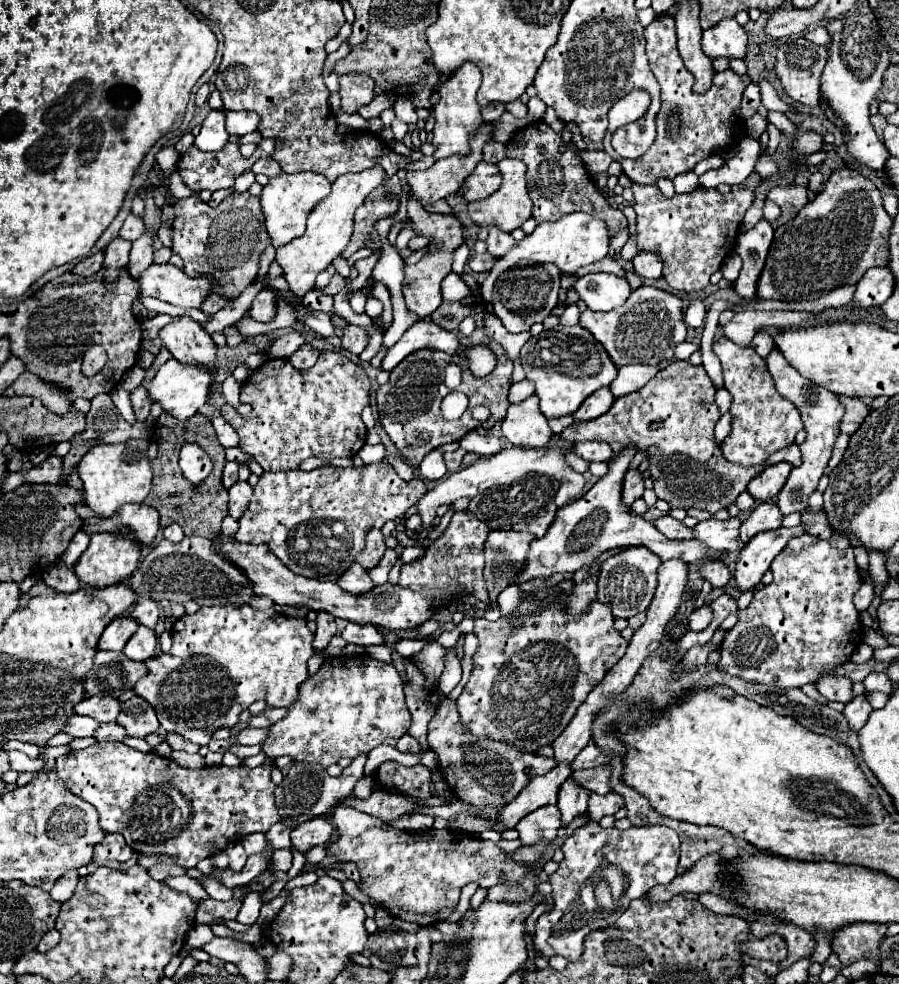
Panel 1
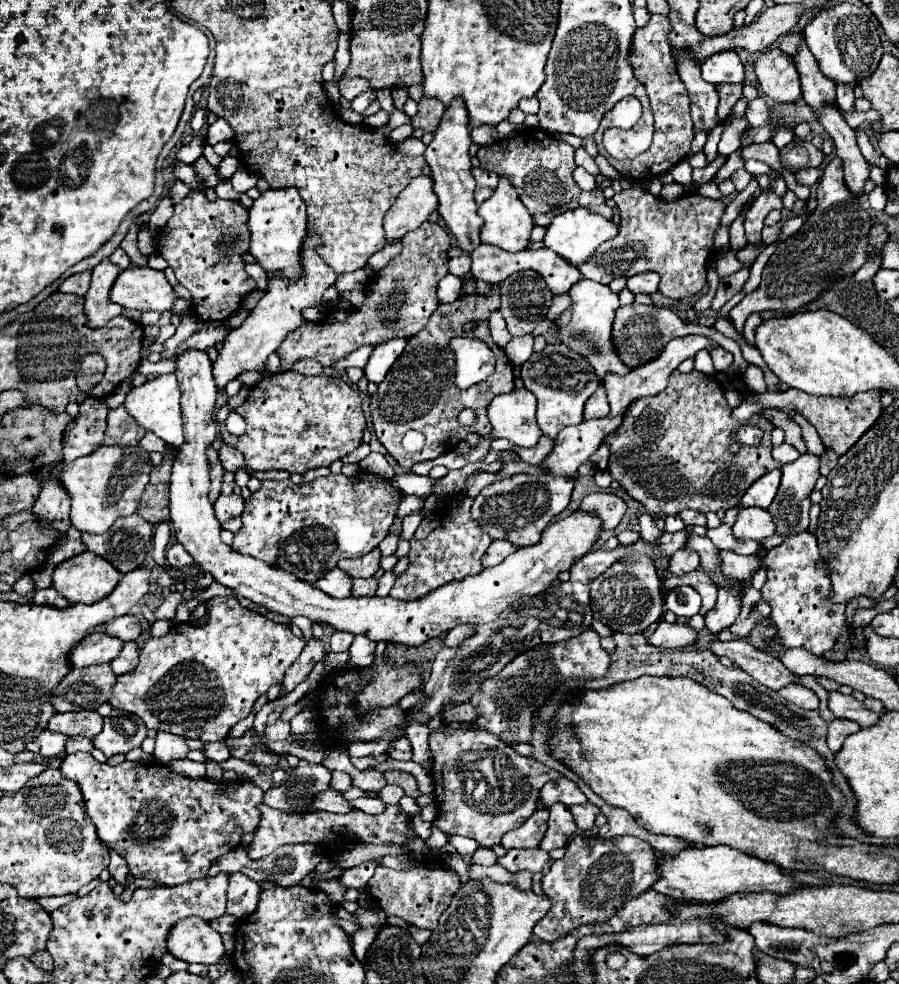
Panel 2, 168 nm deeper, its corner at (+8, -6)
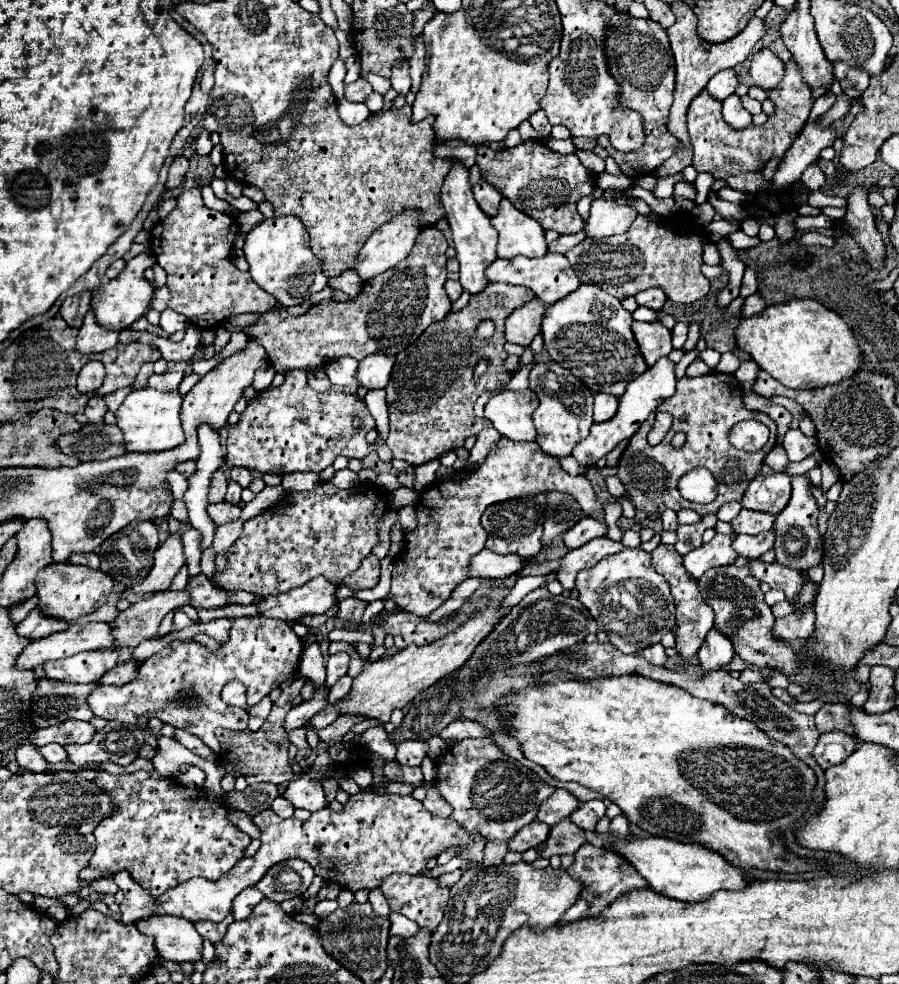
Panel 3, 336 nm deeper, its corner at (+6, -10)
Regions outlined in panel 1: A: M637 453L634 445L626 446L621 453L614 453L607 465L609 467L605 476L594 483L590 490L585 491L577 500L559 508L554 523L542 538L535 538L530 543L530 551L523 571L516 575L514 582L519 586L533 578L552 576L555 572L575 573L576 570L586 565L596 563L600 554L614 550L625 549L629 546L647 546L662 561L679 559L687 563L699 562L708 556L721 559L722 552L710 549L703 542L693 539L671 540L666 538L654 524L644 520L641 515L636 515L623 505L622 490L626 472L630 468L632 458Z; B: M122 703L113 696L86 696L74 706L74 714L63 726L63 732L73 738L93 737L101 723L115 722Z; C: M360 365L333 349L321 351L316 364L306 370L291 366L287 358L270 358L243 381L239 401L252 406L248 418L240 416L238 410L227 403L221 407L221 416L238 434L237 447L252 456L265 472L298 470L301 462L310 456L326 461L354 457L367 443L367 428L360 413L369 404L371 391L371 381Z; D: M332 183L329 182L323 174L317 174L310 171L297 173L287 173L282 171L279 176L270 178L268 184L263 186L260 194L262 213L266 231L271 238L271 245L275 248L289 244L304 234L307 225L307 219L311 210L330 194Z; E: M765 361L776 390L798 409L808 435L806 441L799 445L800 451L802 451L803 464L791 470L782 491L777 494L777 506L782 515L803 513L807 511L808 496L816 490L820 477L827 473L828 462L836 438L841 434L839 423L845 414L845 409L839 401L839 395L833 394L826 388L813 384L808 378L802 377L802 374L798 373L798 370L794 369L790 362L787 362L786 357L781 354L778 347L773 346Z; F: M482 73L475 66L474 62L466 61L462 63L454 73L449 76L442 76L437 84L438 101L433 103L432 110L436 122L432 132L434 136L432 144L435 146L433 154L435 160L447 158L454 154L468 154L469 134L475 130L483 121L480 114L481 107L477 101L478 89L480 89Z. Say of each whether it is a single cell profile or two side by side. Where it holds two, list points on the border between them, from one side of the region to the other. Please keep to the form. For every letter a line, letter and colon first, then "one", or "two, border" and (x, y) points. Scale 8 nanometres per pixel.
A: one
B: two, border (74, 713), (91, 716), (100, 723)
C: one
D: one
E: one
F: one

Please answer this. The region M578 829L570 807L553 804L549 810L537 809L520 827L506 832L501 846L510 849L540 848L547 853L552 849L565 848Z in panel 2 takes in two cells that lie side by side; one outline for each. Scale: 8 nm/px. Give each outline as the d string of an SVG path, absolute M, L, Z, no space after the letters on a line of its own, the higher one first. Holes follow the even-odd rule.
M553 804L549 808L549 820L547 821L547 832L542 838L539 848L550 853L552 849L565 848L578 829L572 817L570 807L565 804Z
M537 809L520 827L506 832L501 840L501 846L506 851L510 849L536 849L547 832L549 810Z

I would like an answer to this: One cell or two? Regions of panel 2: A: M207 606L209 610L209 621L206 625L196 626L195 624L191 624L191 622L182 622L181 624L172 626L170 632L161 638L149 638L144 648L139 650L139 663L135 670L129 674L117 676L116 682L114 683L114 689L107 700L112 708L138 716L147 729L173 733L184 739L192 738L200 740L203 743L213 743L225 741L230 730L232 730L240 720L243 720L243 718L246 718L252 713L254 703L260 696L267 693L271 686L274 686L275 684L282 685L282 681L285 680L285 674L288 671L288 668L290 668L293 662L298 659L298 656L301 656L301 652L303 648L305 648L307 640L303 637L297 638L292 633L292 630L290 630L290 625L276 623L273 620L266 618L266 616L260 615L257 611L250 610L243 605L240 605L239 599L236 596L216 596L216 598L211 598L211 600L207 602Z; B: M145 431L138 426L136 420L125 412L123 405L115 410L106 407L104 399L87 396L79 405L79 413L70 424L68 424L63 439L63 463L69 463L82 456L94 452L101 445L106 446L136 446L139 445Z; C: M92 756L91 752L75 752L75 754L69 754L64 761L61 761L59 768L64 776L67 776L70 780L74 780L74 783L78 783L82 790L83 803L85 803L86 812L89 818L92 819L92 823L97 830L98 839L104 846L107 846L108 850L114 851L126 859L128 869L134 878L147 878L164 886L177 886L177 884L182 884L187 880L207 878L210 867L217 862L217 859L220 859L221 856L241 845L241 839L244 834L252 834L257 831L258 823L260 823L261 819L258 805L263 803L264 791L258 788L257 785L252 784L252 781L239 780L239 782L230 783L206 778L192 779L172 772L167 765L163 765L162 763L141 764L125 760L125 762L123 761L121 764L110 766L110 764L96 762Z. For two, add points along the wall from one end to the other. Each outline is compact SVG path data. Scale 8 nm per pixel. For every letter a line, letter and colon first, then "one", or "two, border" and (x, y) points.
A: one
B: two, border (107, 410), (106, 426), (101, 444)
C: one

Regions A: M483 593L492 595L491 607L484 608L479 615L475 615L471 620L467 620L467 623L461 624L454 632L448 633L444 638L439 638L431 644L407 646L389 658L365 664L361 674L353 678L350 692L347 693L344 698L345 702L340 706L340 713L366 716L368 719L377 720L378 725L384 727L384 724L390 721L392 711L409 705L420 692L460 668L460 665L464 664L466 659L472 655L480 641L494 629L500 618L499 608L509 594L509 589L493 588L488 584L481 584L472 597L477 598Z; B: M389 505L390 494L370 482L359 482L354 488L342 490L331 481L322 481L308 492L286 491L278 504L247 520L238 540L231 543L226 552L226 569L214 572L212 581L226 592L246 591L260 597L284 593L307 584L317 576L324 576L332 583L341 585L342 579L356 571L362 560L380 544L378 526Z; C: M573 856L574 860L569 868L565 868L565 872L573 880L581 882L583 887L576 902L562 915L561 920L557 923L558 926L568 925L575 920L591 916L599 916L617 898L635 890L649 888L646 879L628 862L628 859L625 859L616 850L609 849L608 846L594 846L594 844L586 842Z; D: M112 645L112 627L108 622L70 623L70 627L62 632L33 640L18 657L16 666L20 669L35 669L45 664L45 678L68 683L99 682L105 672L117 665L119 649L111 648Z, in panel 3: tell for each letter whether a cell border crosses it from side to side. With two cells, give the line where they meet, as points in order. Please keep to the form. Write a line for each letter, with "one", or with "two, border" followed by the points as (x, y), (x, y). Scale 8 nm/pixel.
A: one
B: one
C: one
D: two, border (110, 648), (77, 651), (71, 655), (48, 659), (45, 663)

